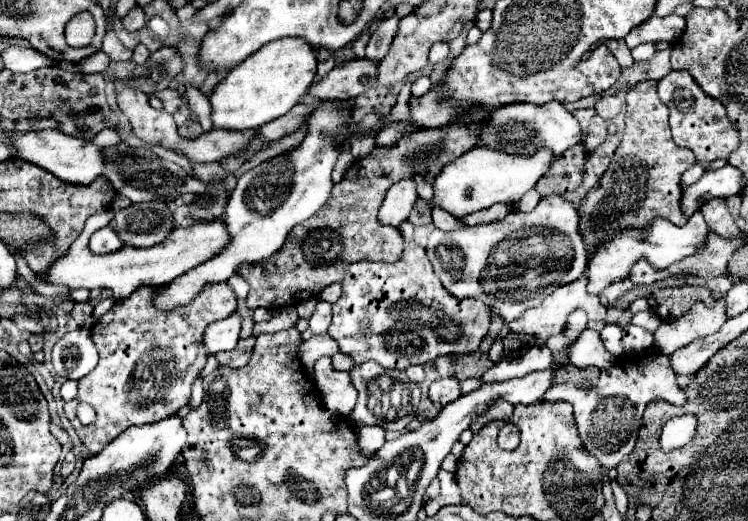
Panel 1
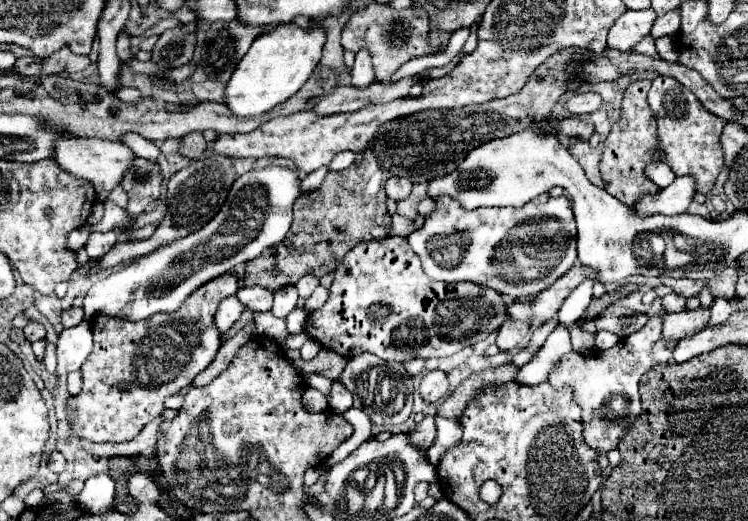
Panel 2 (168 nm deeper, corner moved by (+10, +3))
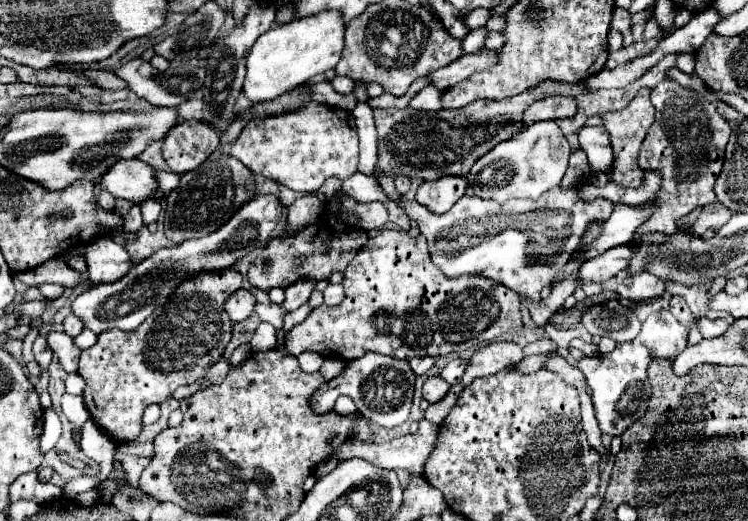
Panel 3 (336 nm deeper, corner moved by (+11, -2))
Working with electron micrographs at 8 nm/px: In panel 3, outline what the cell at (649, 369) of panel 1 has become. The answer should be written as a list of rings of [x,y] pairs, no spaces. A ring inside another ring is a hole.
[[[657,311],[649,315],[635,341],[619,343],[611,353],[597,357],[583,357],[577,361],[577,369],[587,377],[593,391],[595,417],[603,435],[619,437],[629,425],[633,425],[647,409],[651,385],[647,379],[647,365],[655,357],[675,357],[687,347],[687,327],[681,325],[669,311]]]

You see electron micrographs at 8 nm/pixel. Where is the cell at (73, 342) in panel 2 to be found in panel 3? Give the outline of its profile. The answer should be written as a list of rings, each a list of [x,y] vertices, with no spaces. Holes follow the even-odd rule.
[[[83,329],[77,337],[73,337],[73,343],[79,347],[79,349],[89,349],[93,347],[97,341],[97,335],[91,331],[91,329]]]

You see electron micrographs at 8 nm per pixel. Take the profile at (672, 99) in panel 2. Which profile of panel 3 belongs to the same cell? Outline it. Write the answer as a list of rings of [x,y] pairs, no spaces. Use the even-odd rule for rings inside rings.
[[[663,79],[651,91],[651,103],[655,107],[655,123],[645,135],[637,163],[641,169],[659,169],[663,173],[661,193],[657,193],[661,205],[635,237],[649,231],[673,233],[677,231],[675,223],[687,217],[695,207],[715,203],[713,185],[717,173],[721,173],[725,145],[731,135],[729,123],[713,109],[713,103],[697,97],[693,89],[685,89],[675,81]]]

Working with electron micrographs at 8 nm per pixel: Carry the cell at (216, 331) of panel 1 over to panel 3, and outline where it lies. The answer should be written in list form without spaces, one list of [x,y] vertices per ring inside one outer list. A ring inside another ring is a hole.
[[[239,289],[225,301],[225,311],[233,323],[241,323],[251,315],[253,305],[255,305],[253,295],[247,289]]]

